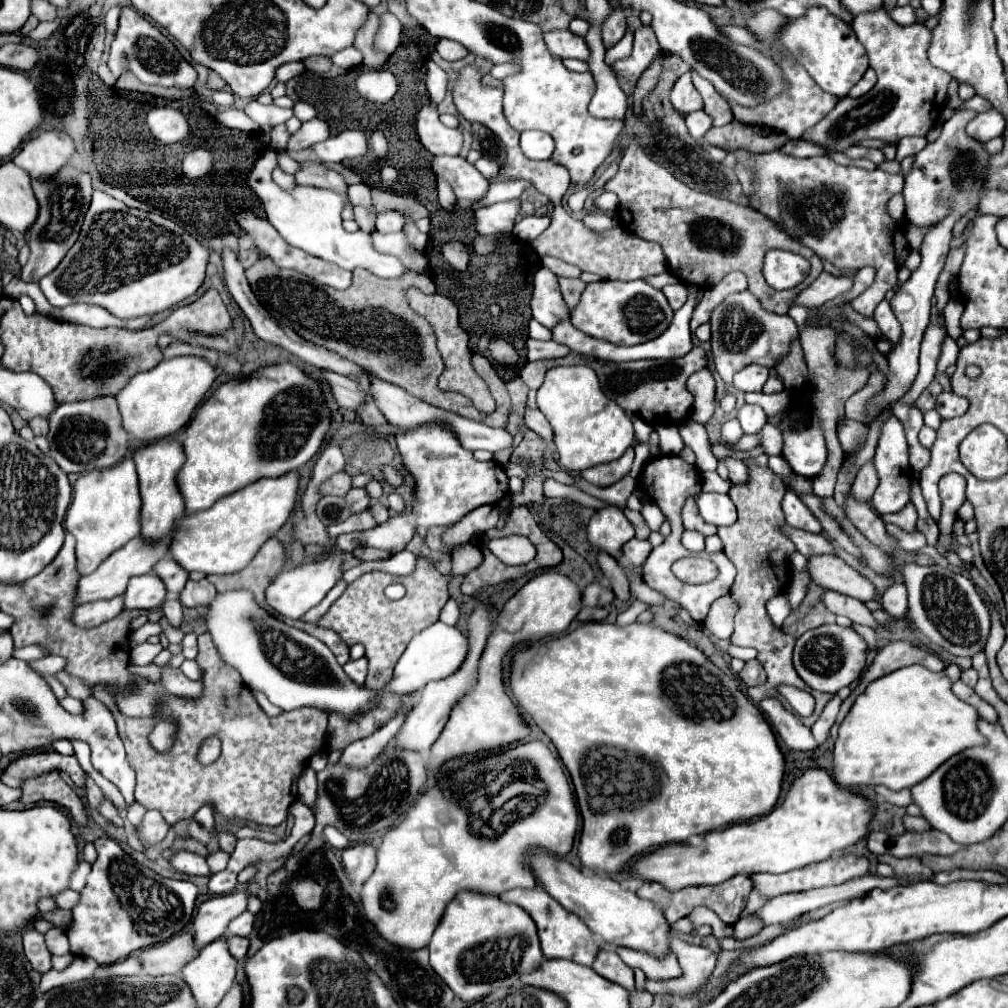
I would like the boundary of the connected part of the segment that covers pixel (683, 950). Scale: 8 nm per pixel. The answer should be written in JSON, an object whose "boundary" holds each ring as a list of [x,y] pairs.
{"boundary":[[[679,937],[671,939],[671,951],[679,953],[679,963],[683,975],[679,979],[669,981],[645,981],[645,989],[649,993],[677,993],[677,995],[691,995],[699,991],[717,963],[717,953],[707,947],[697,947],[681,941]]]}

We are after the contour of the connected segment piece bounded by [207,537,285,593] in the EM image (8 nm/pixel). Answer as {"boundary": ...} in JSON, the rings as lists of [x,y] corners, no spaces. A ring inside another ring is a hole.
{"boundary":[[[271,537],[243,571],[233,575],[209,575],[207,581],[215,585],[217,593],[227,593],[231,589],[251,589],[255,593],[255,589],[265,589],[269,585],[269,581],[283,569],[283,563],[285,549]]]}

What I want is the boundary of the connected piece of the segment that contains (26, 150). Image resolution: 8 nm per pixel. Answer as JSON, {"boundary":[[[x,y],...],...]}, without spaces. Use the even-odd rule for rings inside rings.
{"boundary":[[[39,129],[37,135],[27,139],[13,163],[35,177],[51,177],[59,167],[69,163],[75,147],[71,137],[59,129]]]}

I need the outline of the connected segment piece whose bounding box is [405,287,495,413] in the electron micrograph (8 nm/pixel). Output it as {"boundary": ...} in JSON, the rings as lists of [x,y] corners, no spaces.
{"boundary":[[[415,287],[407,289],[407,291],[405,291],[405,297],[407,297],[407,301],[409,301],[409,307],[411,307],[417,315],[425,317],[425,319],[429,321],[429,325],[433,327],[433,331],[435,331],[437,349],[439,349],[439,353],[441,353],[441,357],[443,357],[443,361],[445,361],[445,371],[443,371],[443,375],[439,377],[439,383],[437,383],[439,389],[441,389],[441,391],[457,391],[457,393],[463,393],[465,397],[469,397],[469,399],[473,401],[473,405],[475,405],[479,411],[483,411],[483,413],[493,413],[493,411],[495,411],[495,401],[493,401],[493,397],[491,397],[491,393],[489,393],[487,383],[477,375],[477,371],[475,371],[473,365],[471,365],[471,351],[469,351],[469,347],[467,347],[469,335],[459,327],[455,303],[453,303],[449,297],[445,297],[445,295],[439,295],[439,293],[435,293],[435,295],[425,295],[425,293],[421,293],[421,291],[415,289]]]}

